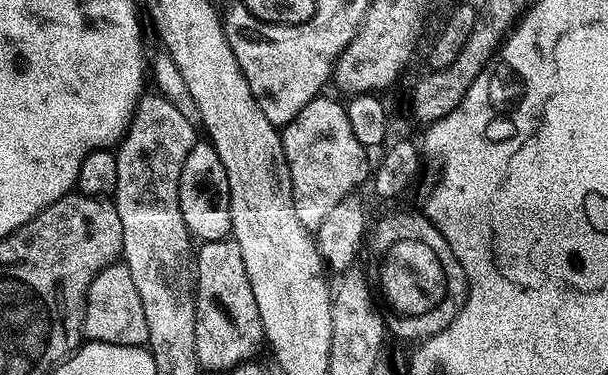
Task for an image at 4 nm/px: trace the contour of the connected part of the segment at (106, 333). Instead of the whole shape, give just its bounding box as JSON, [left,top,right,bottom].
[82,261,149,347]

